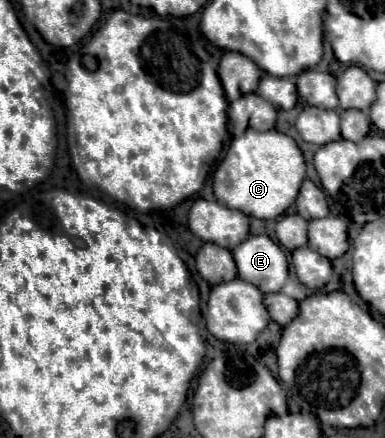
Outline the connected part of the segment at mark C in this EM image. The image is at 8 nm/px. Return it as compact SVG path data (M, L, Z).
M247 128L243 136L235 138L225 152L223 162L213 176L213 192L227 208L245 212L261 220L275 220L297 198L299 186L305 180L305 158L297 142L277 130L257 132Z

